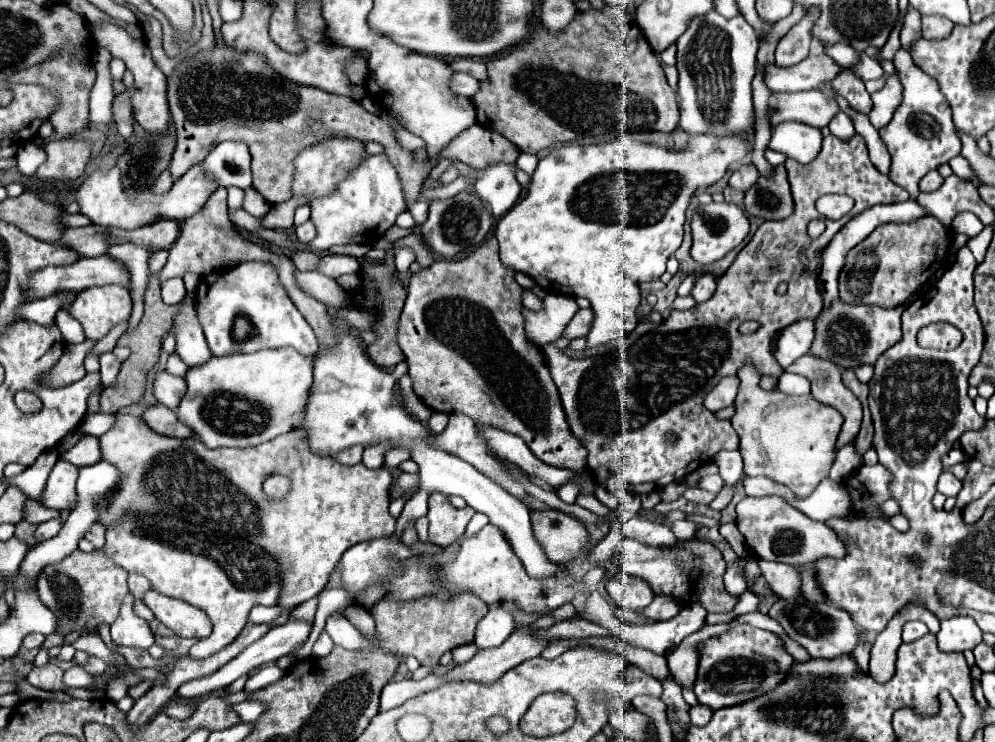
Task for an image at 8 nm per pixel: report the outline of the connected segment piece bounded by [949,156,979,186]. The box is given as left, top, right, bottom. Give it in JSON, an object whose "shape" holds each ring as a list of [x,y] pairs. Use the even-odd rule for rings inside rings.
{"shape":[[[955,156],[955,158],[949,162],[949,166],[953,168],[953,172],[955,172],[957,176],[969,178],[975,186],[979,186],[979,184],[977,184],[977,180],[975,180],[975,176],[973,176],[973,172],[971,172],[971,168],[969,168],[969,162],[967,162],[963,156]]]}

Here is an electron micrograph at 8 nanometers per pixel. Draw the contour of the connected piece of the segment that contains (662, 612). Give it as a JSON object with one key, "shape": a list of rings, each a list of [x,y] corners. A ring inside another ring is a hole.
{"shape":[[[655,596],[653,602],[649,604],[649,608],[645,608],[641,614],[649,620],[669,620],[673,616],[677,616],[677,612],[681,610],[677,600],[671,600],[667,596]]]}

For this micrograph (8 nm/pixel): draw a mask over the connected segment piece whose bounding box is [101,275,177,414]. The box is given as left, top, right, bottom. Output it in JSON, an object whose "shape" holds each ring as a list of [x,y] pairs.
{"shape":[[[151,275],[147,284],[147,300],[145,300],[145,314],[139,322],[139,326],[127,334],[123,334],[119,338],[119,346],[127,346],[131,348],[131,356],[123,362],[121,366],[121,372],[117,376],[117,386],[115,388],[105,388],[103,394],[101,394],[101,412],[105,414],[115,414],[119,412],[121,408],[137,402],[141,396],[143,396],[143,390],[145,390],[145,374],[147,370],[157,362],[159,358],[159,350],[161,350],[161,340],[163,336],[169,332],[171,324],[173,324],[173,316],[177,312],[177,306],[167,306],[163,304],[161,300],[161,284],[158,276]]]}

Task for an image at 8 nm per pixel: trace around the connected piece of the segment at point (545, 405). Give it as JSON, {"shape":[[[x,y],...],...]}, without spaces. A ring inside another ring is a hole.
{"shape":[[[489,236],[467,258],[463,258],[463,260],[439,260],[439,264],[435,264],[435,270],[421,270],[419,274],[411,276],[409,288],[407,288],[407,300],[405,300],[405,306],[403,306],[403,312],[401,312],[401,320],[399,320],[397,338],[399,338],[399,346],[405,354],[405,360],[409,364],[409,376],[413,380],[413,390],[431,410],[447,412],[447,414],[461,412],[461,414],[467,414],[469,418],[473,418],[477,424],[491,424],[491,426],[497,426],[497,428],[501,428],[509,434],[517,434],[525,440],[529,450],[539,460],[543,460],[545,464],[555,466],[555,468],[567,468],[567,470],[573,470],[573,472],[581,472],[581,470],[585,470],[587,450],[581,444],[577,444],[577,438],[573,438],[573,434],[569,434],[569,426],[567,426],[567,420],[565,420],[565,414],[563,414],[563,408],[561,408],[559,392],[557,392],[557,388],[553,384],[553,378],[549,374],[547,360],[545,360],[545,354],[543,354],[541,346],[533,344],[525,334],[525,318],[523,318],[523,304],[521,304],[525,290],[513,280],[513,274],[515,272],[511,268],[505,268],[499,260],[499,248],[497,248],[495,236]]]}

